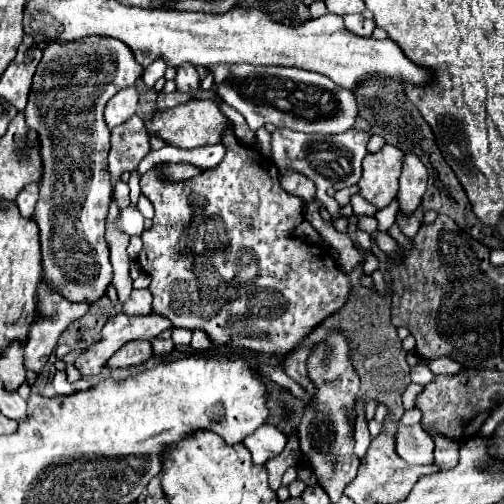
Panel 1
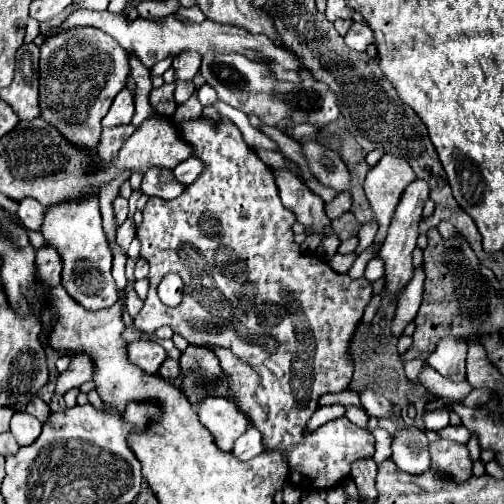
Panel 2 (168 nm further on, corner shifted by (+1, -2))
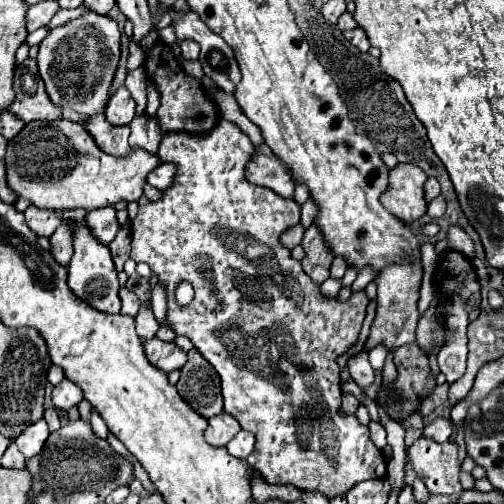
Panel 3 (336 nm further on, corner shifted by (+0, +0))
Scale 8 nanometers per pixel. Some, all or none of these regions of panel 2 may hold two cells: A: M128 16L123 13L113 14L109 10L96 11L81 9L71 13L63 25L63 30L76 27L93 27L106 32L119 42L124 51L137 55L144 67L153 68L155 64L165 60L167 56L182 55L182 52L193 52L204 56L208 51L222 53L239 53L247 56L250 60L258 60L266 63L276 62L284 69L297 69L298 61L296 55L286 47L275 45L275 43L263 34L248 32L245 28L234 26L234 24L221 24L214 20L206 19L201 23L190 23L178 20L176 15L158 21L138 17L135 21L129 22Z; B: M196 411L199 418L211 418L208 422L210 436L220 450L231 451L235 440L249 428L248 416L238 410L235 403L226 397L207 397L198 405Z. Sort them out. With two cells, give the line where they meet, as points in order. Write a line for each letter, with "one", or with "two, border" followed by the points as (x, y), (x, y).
A: one
B: one

